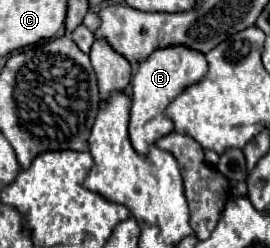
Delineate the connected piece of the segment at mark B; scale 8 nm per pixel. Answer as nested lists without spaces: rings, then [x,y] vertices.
[[[174,46],[174,48],[164,48],[164,50],[154,50],[146,62],[138,66],[138,72],[134,74],[132,80],[132,106],[130,106],[130,142],[134,150],[142,156],[148,156],[148,148],[162,136],[170,134],[174,130],[174,124],[166,120],[164,110],[166,106],[182,94],[188,86],[198,84],[204,80],[208,70],[206,58],[202,52],[194,52],[190,48]]]

